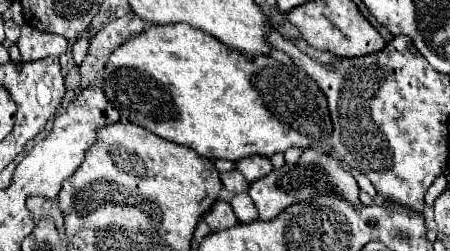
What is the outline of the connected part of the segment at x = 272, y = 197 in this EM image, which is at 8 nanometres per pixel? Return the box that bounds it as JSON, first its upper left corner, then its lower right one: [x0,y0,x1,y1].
[248,149,360,221]

